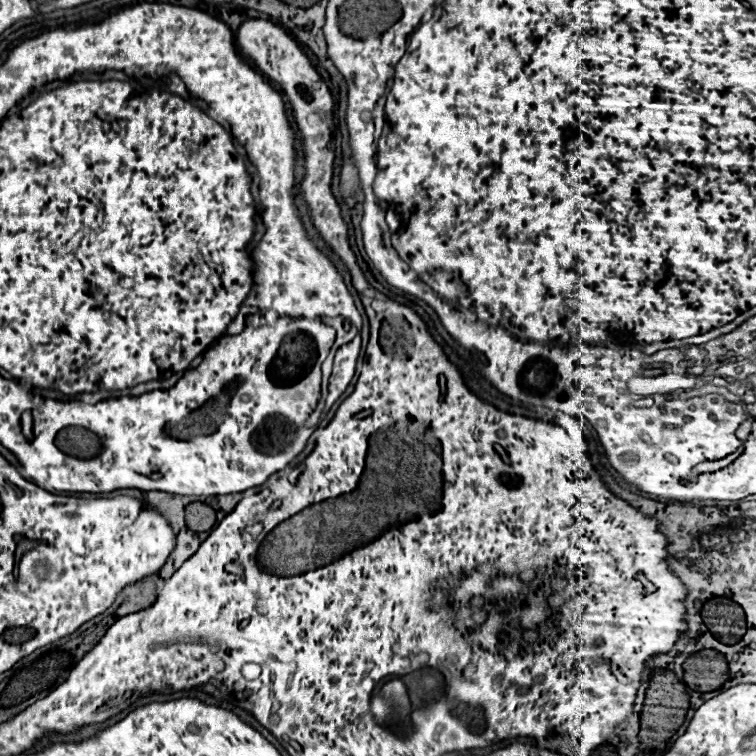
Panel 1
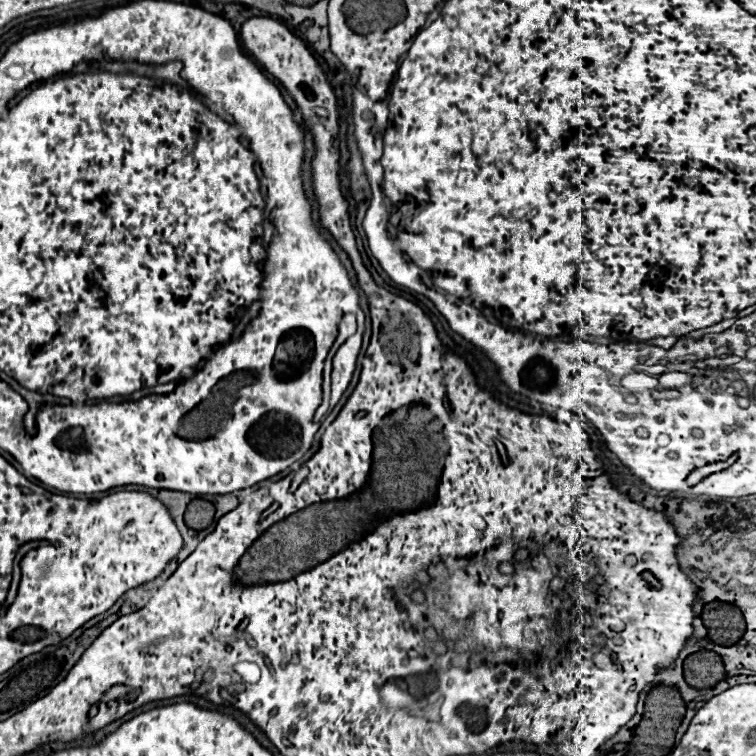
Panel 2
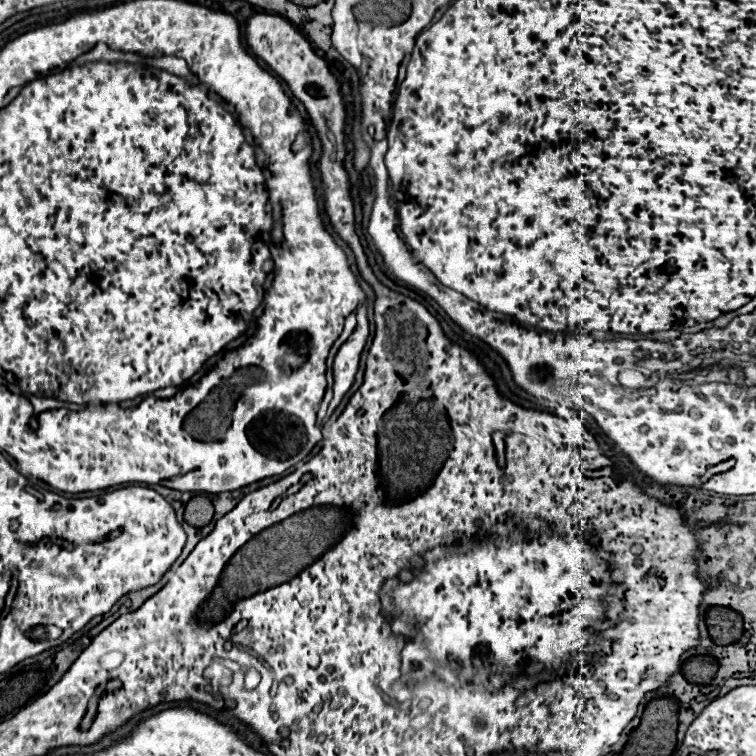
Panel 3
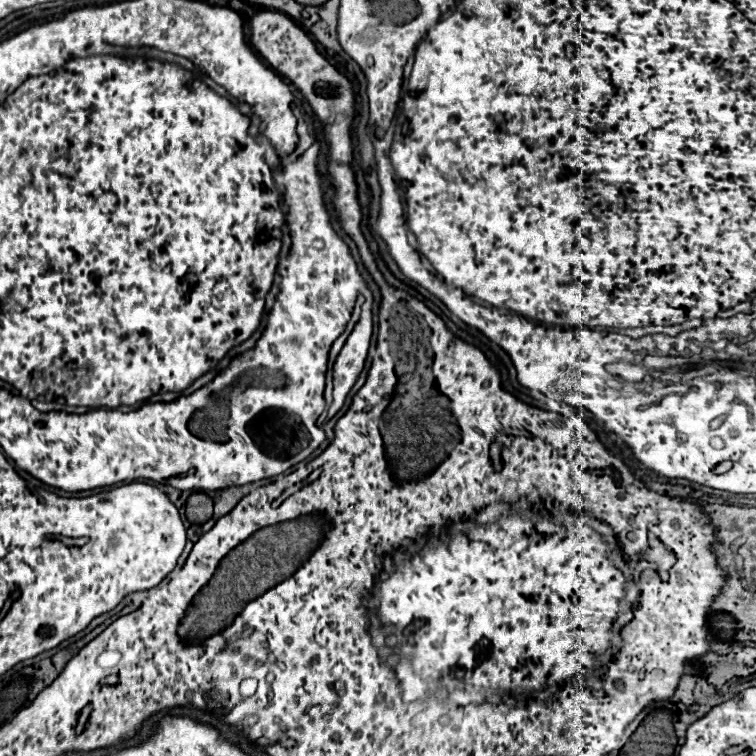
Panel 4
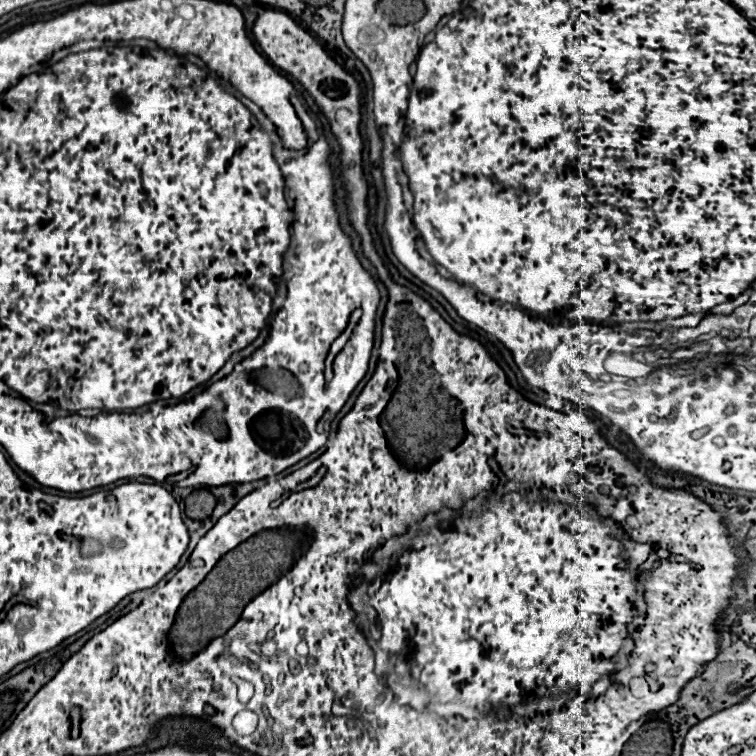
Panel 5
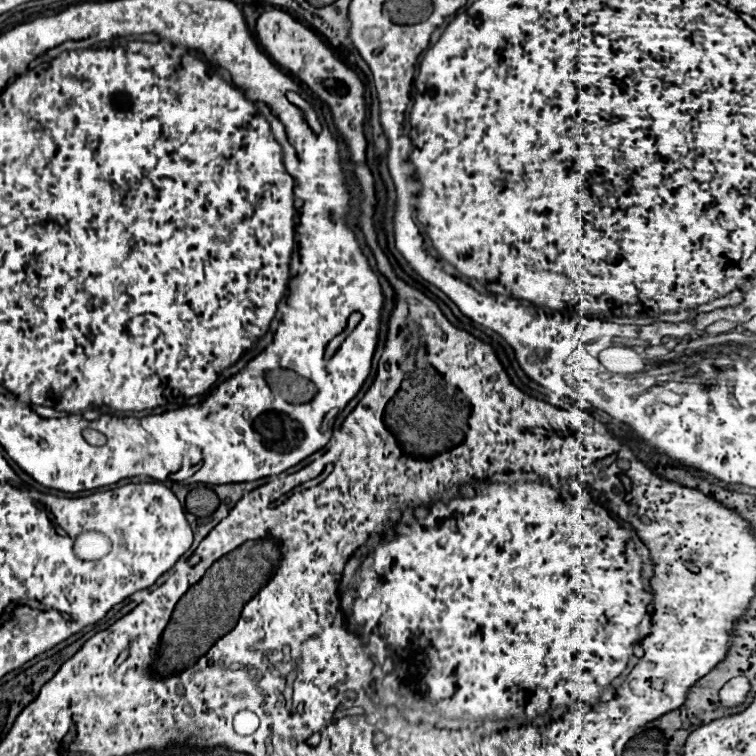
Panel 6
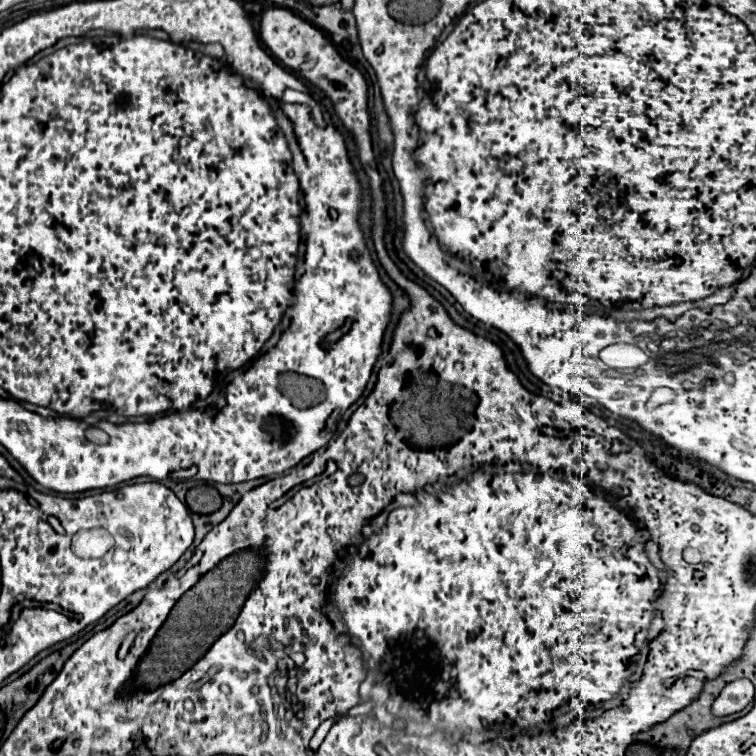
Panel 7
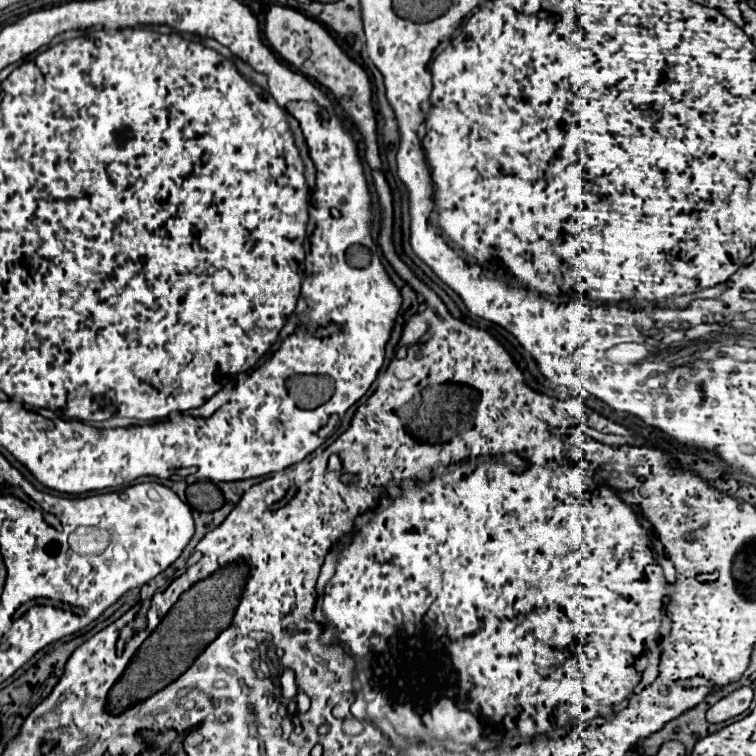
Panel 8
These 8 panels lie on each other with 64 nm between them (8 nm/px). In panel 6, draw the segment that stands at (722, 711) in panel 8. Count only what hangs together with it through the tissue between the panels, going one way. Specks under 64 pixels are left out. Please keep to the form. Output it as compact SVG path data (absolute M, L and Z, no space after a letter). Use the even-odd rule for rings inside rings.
M742 676L732 678L732 680L726 682L724 688L720 690L720 702L722 702L724 706L738 706L738 704L746 698L748 690L750 690L750 682L748 682L746 678L742 678Z

